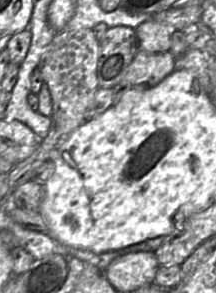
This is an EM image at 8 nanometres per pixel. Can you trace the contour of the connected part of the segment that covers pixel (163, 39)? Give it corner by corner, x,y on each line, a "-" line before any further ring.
149,19
135,28
139,50
148,53
162,53
171,50
175,28

